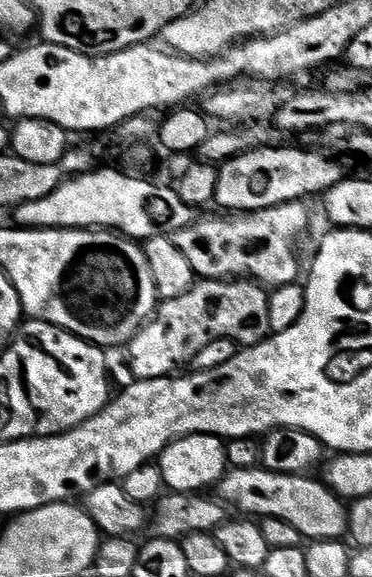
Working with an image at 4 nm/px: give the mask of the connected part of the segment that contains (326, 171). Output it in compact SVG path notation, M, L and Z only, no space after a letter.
M282 145L250 150L221 163L218 166L214 202L222 205L226 212L267 210L280 204L309 199L309 194L325 195L327 190L348 177L348 170L336 159L318 150L297 150L294 146Z

